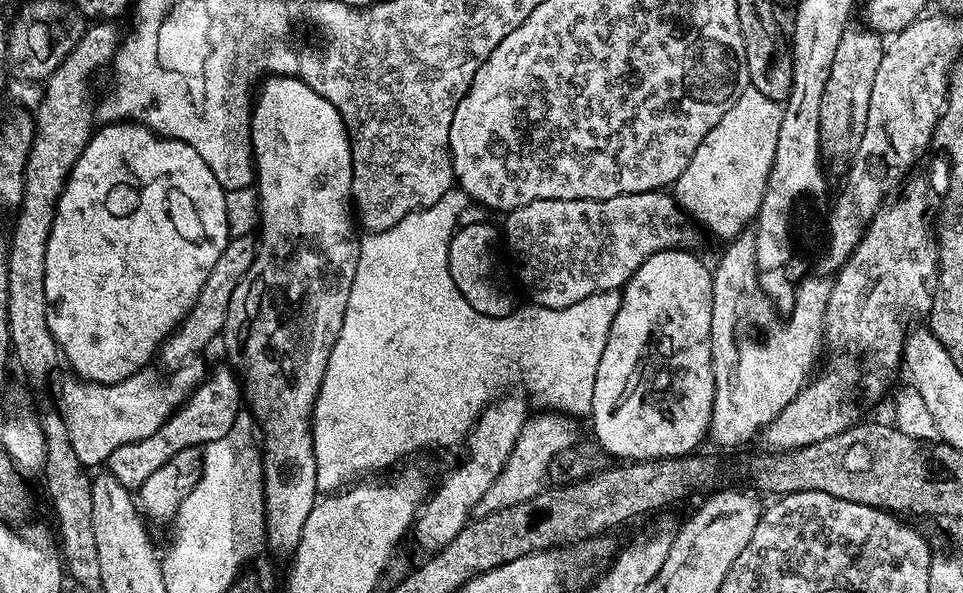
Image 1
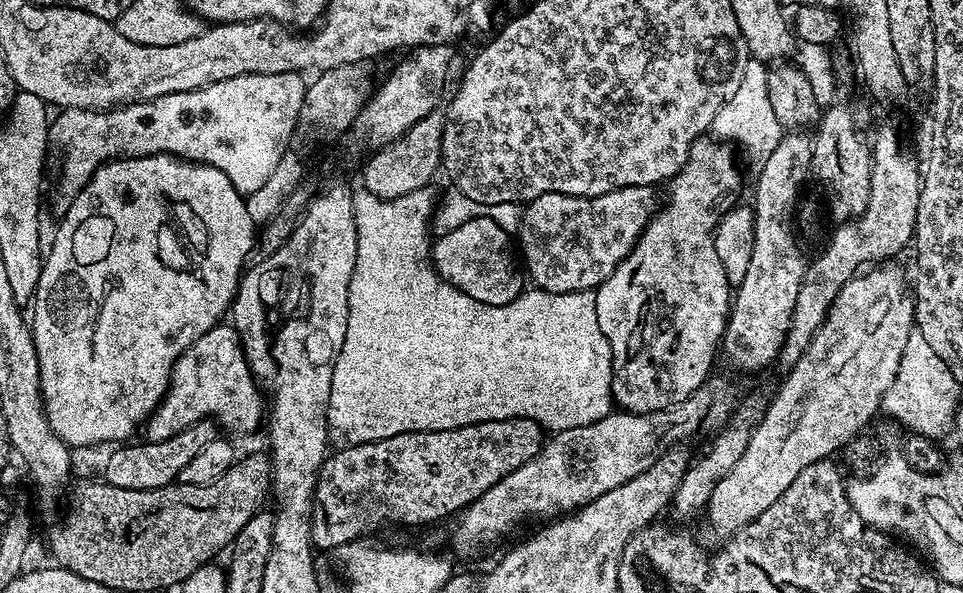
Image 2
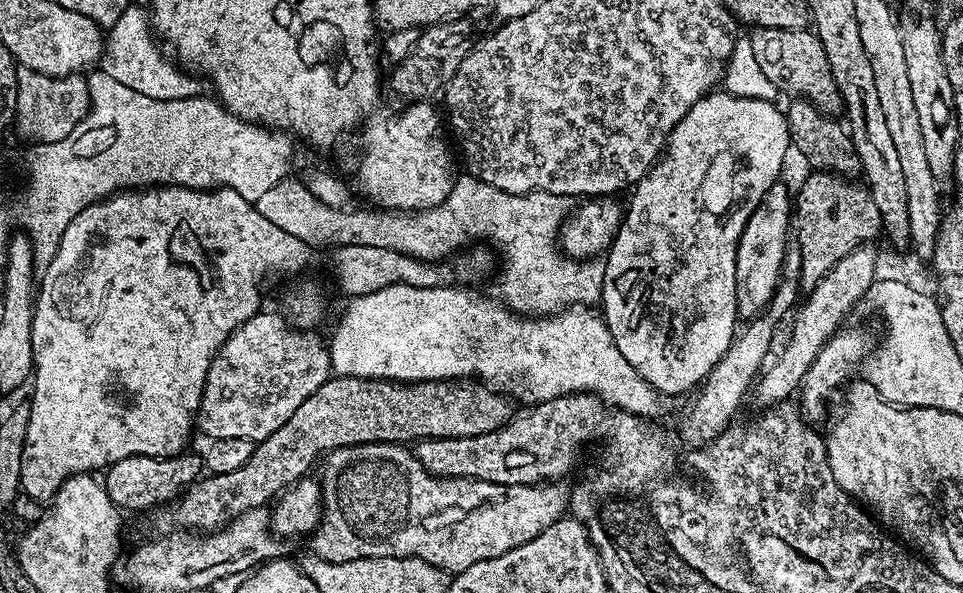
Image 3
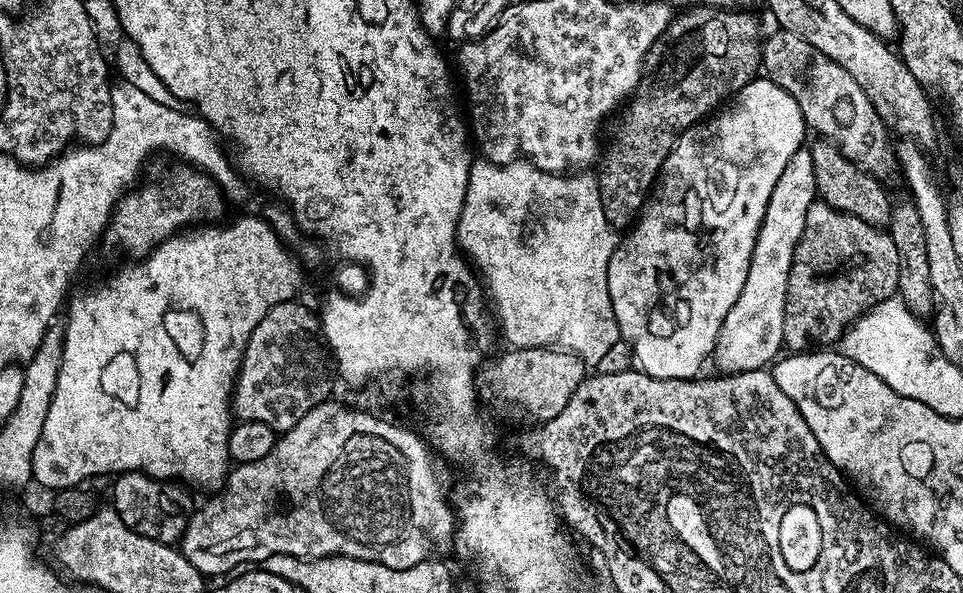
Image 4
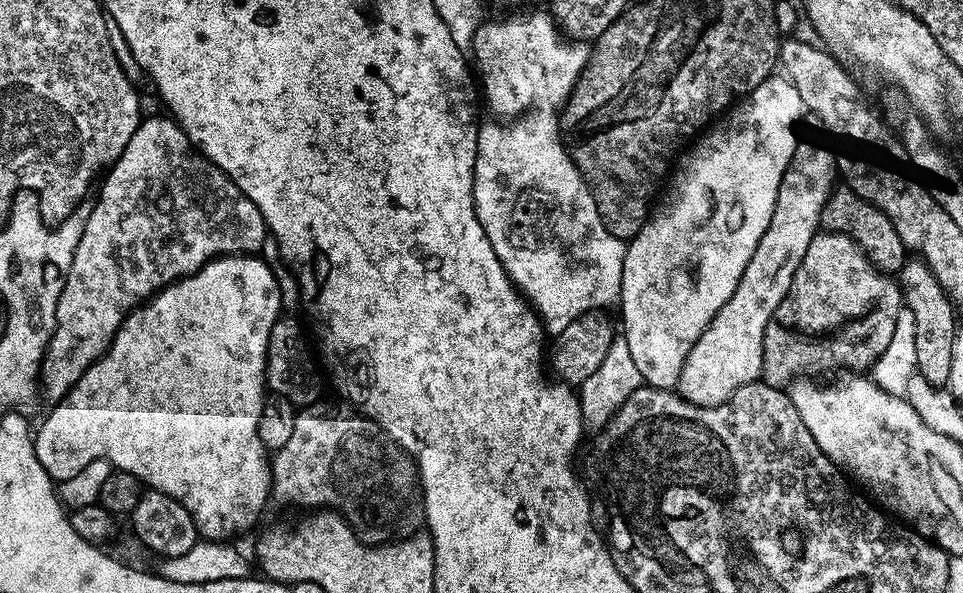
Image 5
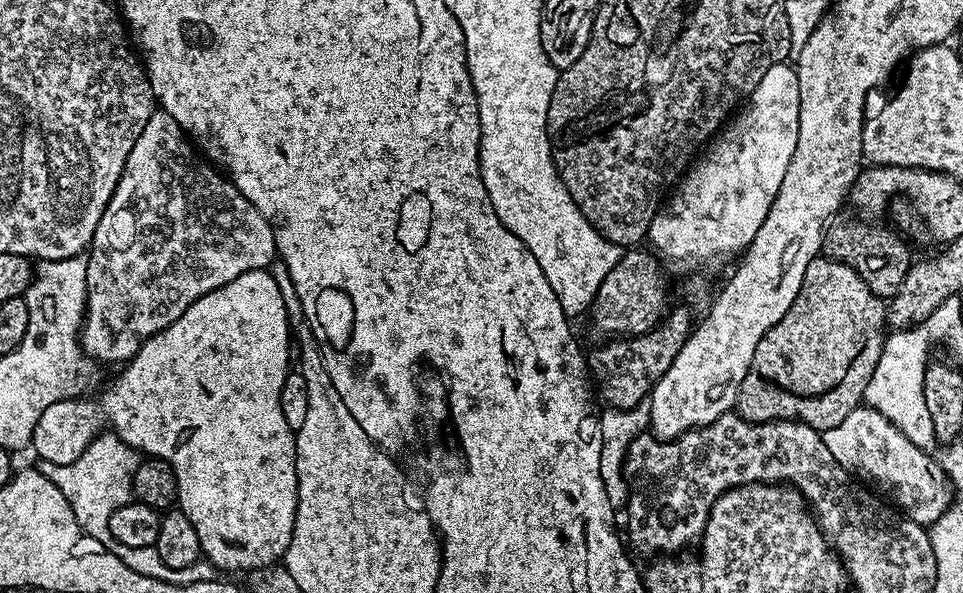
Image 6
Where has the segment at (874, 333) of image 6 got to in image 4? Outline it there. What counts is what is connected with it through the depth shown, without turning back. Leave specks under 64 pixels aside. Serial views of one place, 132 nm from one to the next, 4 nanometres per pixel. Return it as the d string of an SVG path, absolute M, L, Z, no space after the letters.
M813 202L806 210L806 226L794 250L784 307L784 342L793 353L801 354L817 346L832 346L844 335L849 324L870 312L883 300L891 300L898 292L898 250L894 238L883 228L870 226L854 214L834 210L823 202Z

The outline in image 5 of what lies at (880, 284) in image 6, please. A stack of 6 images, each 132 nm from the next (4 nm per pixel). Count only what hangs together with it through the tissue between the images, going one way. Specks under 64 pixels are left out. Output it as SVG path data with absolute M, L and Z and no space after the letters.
M833 187L826 206L822 206L820 228L826 232L841 232L849 236L880 272L899 273L906 263L906 249L902 238L898 238L898 230L894 230L894 222L890 222L890 218L886 218L886 214L878 210L878 206L859 196L850 187Z

